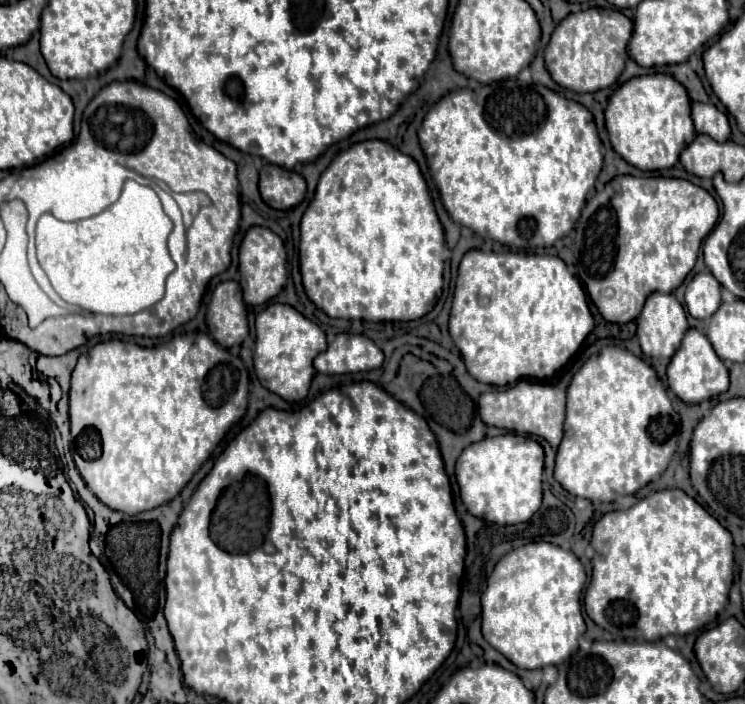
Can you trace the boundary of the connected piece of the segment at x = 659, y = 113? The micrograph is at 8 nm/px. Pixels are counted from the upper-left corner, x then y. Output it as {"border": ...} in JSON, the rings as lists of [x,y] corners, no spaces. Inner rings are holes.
{"border":[[[668,74],[634,76],[624,82],[608,100],[606,130],[612,148],[640,170],[672,168],[680,152],[696,138],[690,118],[690,96],[686,88]]]}

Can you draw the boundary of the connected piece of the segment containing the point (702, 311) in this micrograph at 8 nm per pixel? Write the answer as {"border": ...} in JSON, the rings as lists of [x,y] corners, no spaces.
{"border":[[[698,272],[686,286],[688,312],[698,320],[708,320],[720,306],[720,282],[710,272]]]}

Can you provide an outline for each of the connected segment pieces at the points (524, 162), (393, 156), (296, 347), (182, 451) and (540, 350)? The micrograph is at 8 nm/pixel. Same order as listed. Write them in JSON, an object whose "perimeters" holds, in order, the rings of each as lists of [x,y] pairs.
{"perimeters":[[[[518,78],[514,80],[500,80],[500,82],[490,82],[490,84],[482,84],[476,90],[470,88],[460,88],[454,90],[450,94],[446,94],[424,118],[420,130],[418,130],[418,138],[420,138],[420,146],[426,154],[428,166],[430,166],[430,174],[442,194],[442,202],[450,214],[450,218],[462,226],[468,226],[470,230],[474,230],[478,236],[482,238],[492,238],[500,244],[506,246],[516,246],[522,250],[534,250],[534,248],[546,248],[552,246],[558,238],[562,238],[564,234],[568,234],[574,228],[574,222],[578,220],[583,207],[586,204],[586,196],[590,192],[590,188],[594,188],[594,182],[600,174],[602,168],[602,142],[598,138],[596,132],[596,124],[594,118],[590,114],[588,108],[584,108],[582,104],[568,100],[560,94],[556,94],[554,90],[542,86],[542,84],[534,84],[534,82],[522,82]]],[[[384,140],[358,142],[338,154],[320,176],[316,196],[302,216],[302,284],[308,298],[330,318],[408,322],[428,314],[442,290],[442,252],[444,230],[418,162]]],[[[272,304],[256,316],[256,348],[254,368],[260,384],[276,392],[286,402],[300,402],[306,398],[310,380],[314,376],[312,360],[326,350],[326,336],[318,324],[302,316],[288,304]]],[[[194,332],[194,334],[176,334],[170,342],[156,346],[156,348],[142,348],[136,342],[124,339],[112,339],[98,342],[92,346],[86,354],[78,358],[78,364],[72,372],[72,386],[70,386],[70,432],[72,432],[72,456],[76,462],[76,468],[80,470],[82,478],[86,480],[88,488],[96,494],[100,502],[110,506],[112,510],[136,514],[142,510],[152,510],[164,502],[170,502],[194,476],[194,472],[204,464],[204,460],[212,454],[216,444],[222,440],[222,436],[230,430],[235,422],[240,420],[248,404],[248,370],[242,366],[242,358],[230,354],[230,350],[218,346],[208,334]]],[[[468,250],[460,262],[454,302],[450,310],[450,336],[456,342],[466,370],[480,382],[508,386],[522,378],[552,378],[582,346],[594,328],[586,294],[558,256],[498,254]]]]}

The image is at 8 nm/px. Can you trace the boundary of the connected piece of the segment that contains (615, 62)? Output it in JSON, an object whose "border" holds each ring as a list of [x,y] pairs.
{"border":[[[588,8],[568,14],[554,30],[544,58],[554,82],[572,92],[596,92],[612,86],[624,70],[628,52],[624,50],[632,36],[632,22],[620,12]]]}

